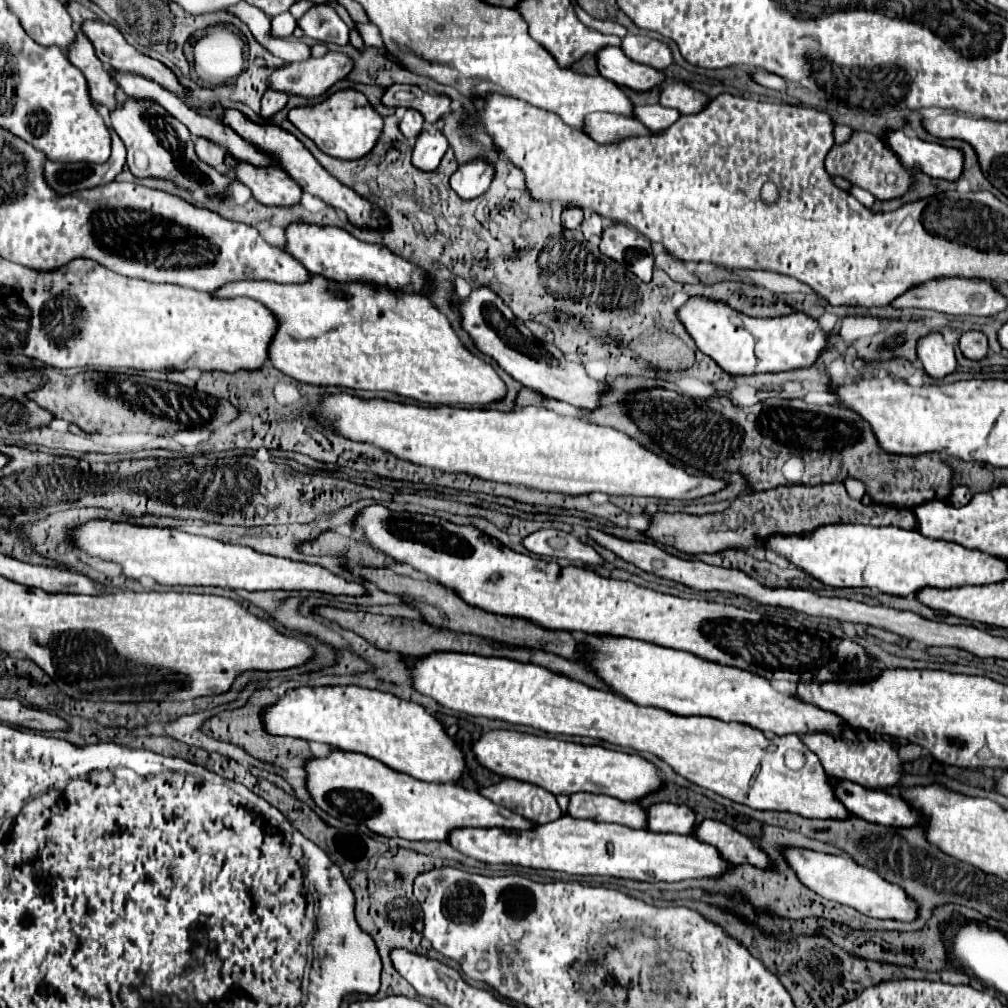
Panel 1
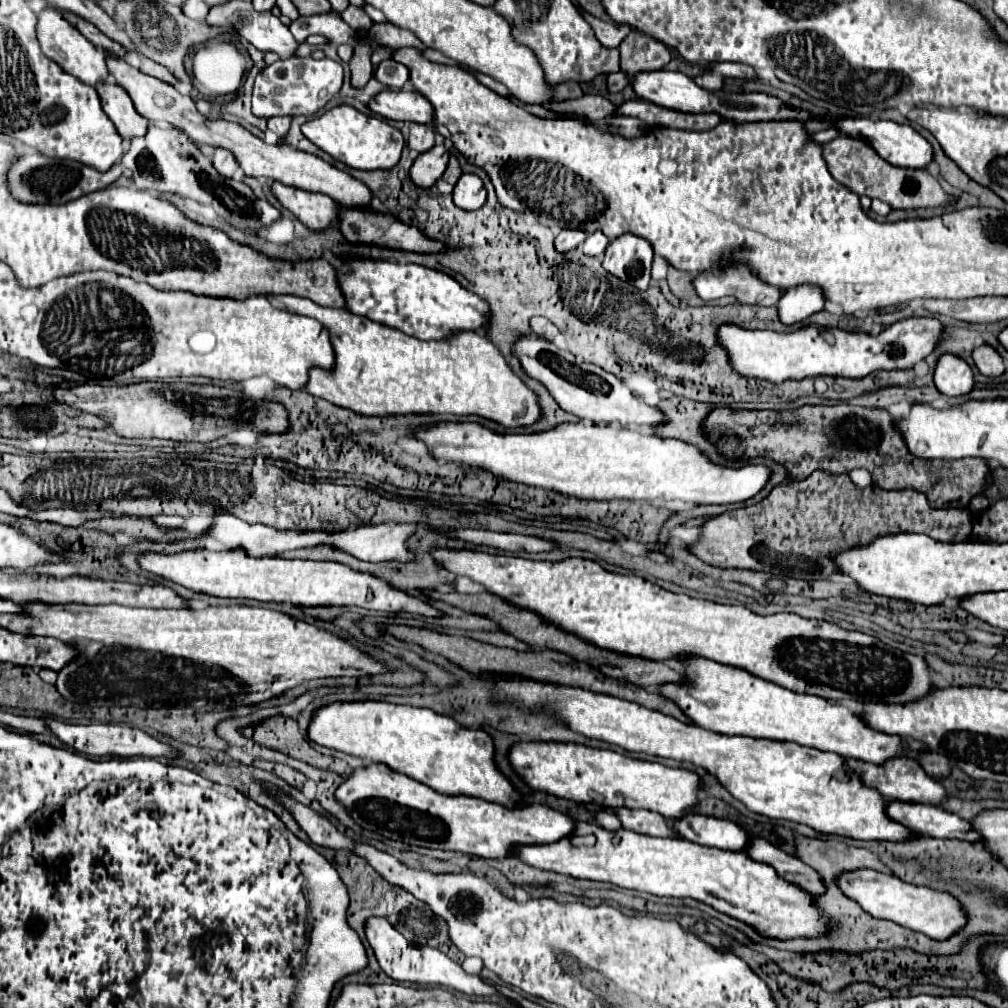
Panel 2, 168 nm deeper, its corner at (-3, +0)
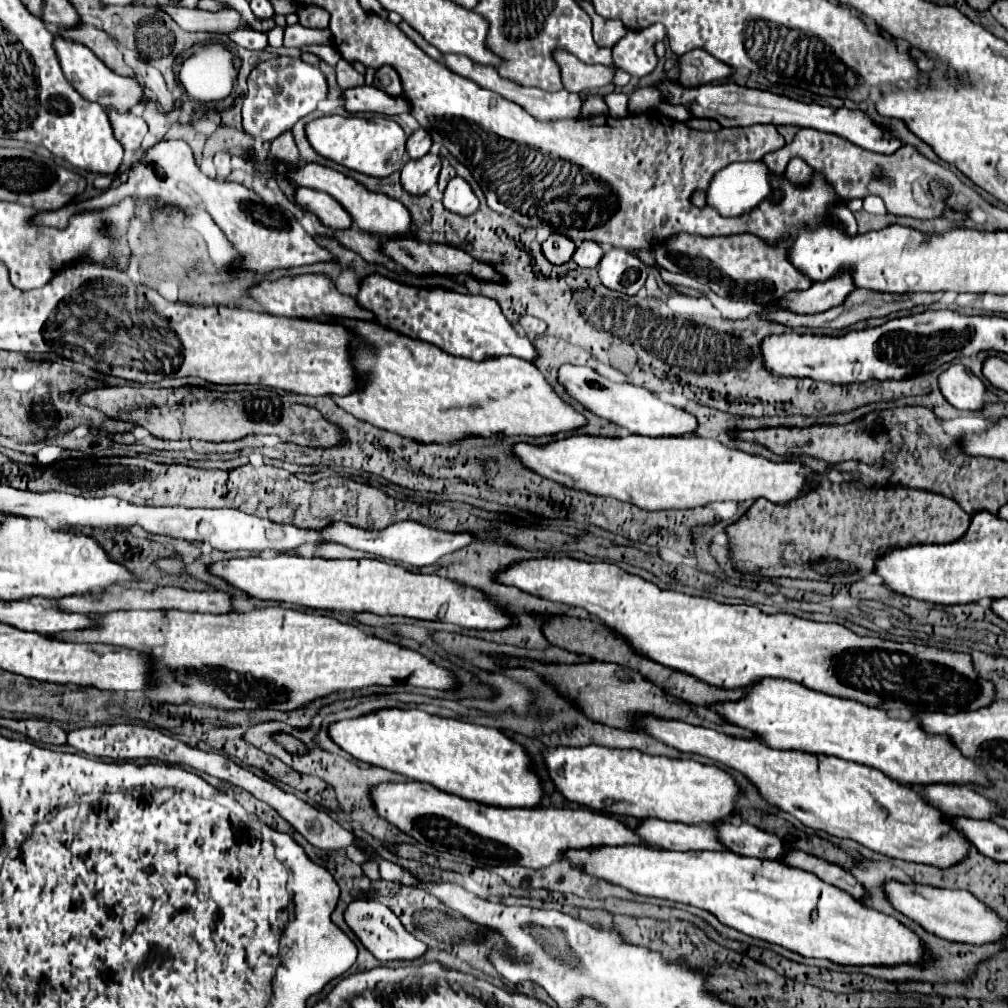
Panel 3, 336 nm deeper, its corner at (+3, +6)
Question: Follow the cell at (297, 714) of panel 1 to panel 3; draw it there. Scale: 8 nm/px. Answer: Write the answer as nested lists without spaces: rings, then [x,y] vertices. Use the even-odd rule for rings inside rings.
[[[390,708],[336,722],[328,732],[356,760],[402,774],[408,780],[432,784],[448,794],[498,808],[544,806],[544,788],[540,776],[532,770],[530,754],[496,728],[432,716],[422,710]]]

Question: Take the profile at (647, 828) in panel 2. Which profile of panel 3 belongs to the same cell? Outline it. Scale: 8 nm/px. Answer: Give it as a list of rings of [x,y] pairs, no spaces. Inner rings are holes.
[[[648,818],[636,828],[638,836],[648,840],[650,844],[656,844],[664,850],[728,850],[718,840],[718,830],[712,830],[712,826],[688,826],[678,822],[664,822],[658,818]]]

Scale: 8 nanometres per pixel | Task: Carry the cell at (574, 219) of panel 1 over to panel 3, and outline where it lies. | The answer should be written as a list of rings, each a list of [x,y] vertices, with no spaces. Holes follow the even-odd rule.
[[[552,234],[552,236],[548,236],[548,240],[542,244],[544,256],[546,256],[552,264],[556,264],[556,266],[566,264],[566,262],[572,258],[574,250],[576,250],[574,242],[572,242],[570,238],[562,236],[562,234]]]

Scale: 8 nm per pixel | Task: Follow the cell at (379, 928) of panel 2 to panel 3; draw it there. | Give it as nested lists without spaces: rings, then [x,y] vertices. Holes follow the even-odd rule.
[[[354,900],[344,910],[344,920],[352,928],[352,932],[360,938],[360,942],[382,962],[388,960],[414,960],[426,952],[426,944],[416,940],[410,932],[404,930],[398,916],[384,904],[376,900]]]

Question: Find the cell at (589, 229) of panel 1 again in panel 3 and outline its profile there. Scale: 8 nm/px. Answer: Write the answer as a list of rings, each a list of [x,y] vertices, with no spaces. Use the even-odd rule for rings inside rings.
[[[584,240],[578,250],[574,252],[572,260],[582,266],[582,268],[596,268],[600,264],[600,258],[602,258],[602,248],[596,244],[596,242],[590,242],[590,240]]]

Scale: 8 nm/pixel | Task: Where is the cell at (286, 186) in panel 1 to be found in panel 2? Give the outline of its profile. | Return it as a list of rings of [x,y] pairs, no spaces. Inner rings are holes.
[[[272,182],[270,188],[276,200],[312,230],[324,230],[338,222],[338,204],[330,196],[282,186],[280,182]]]

